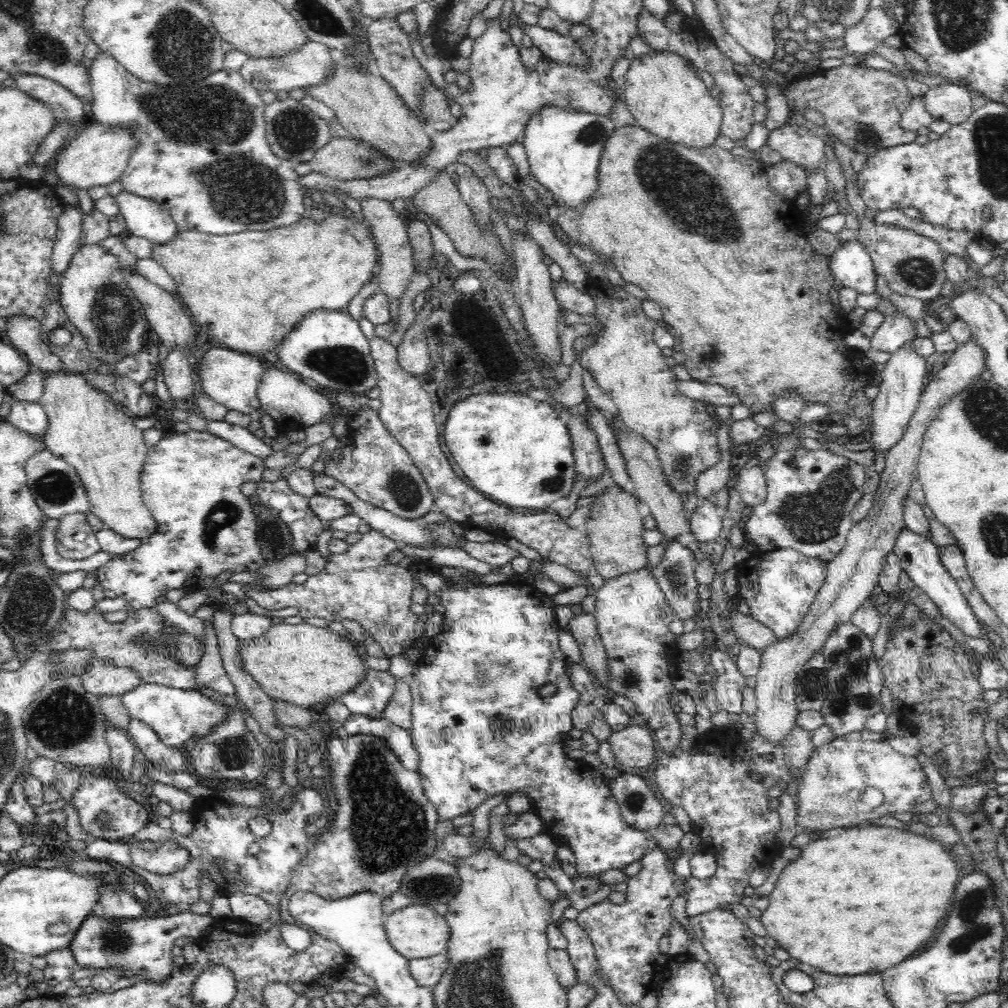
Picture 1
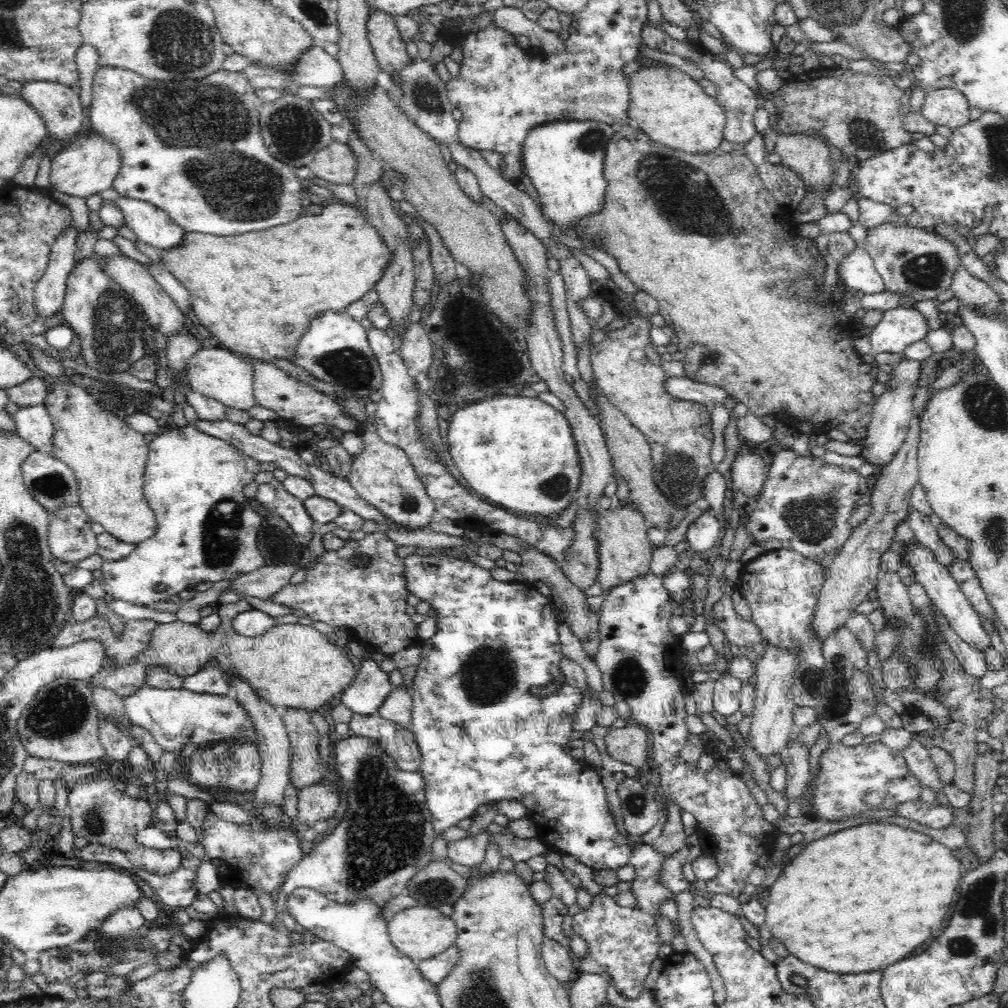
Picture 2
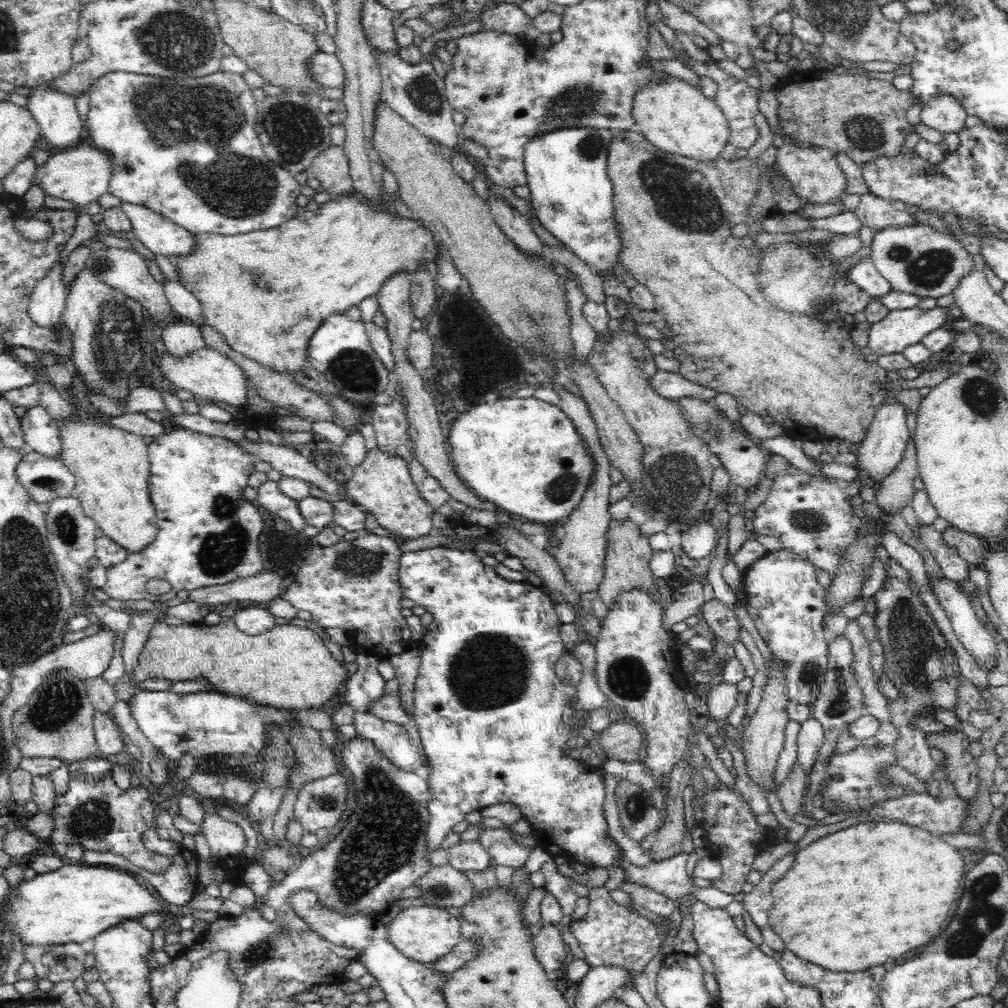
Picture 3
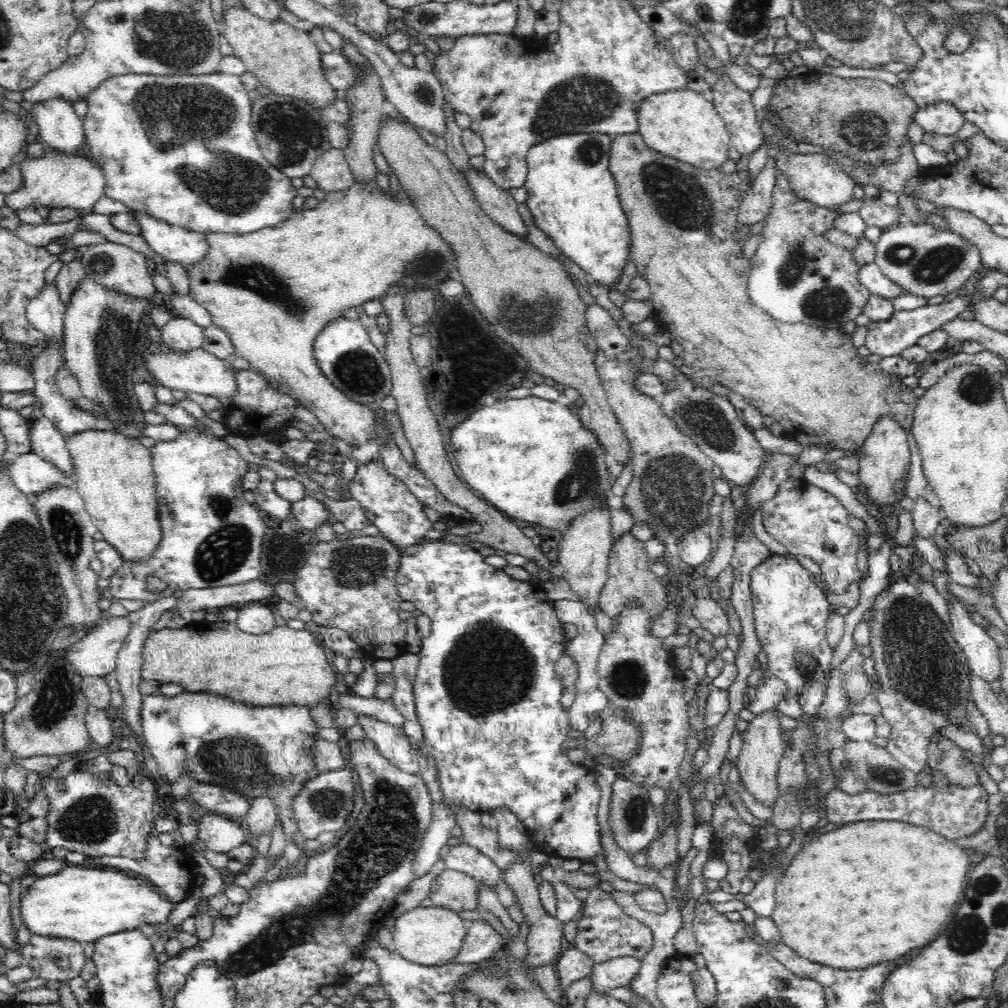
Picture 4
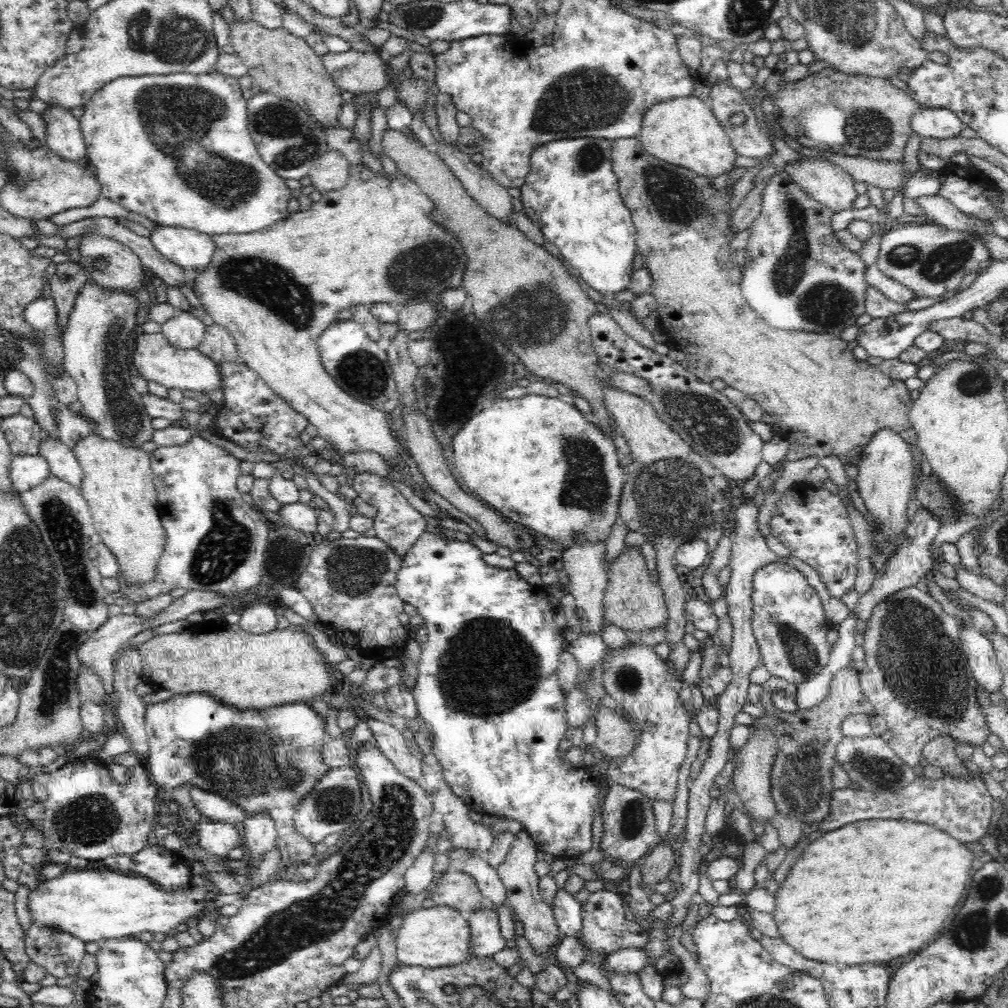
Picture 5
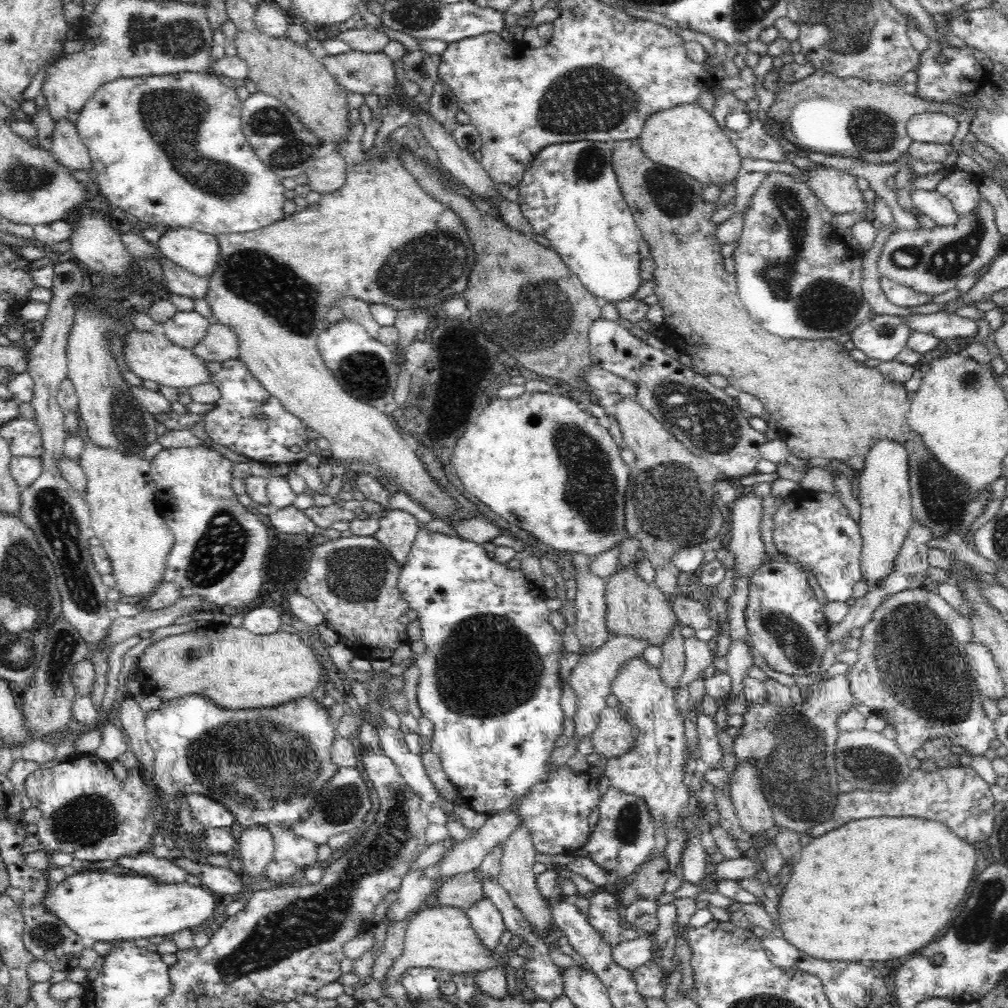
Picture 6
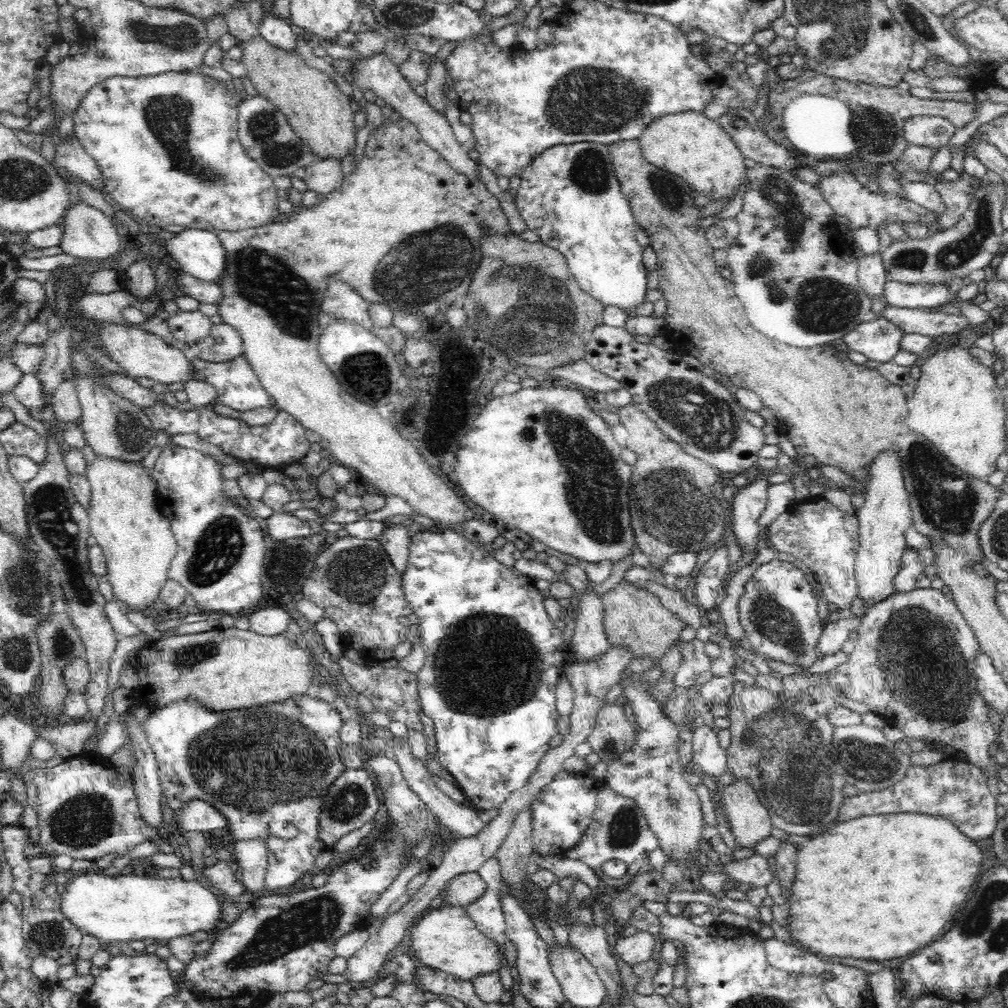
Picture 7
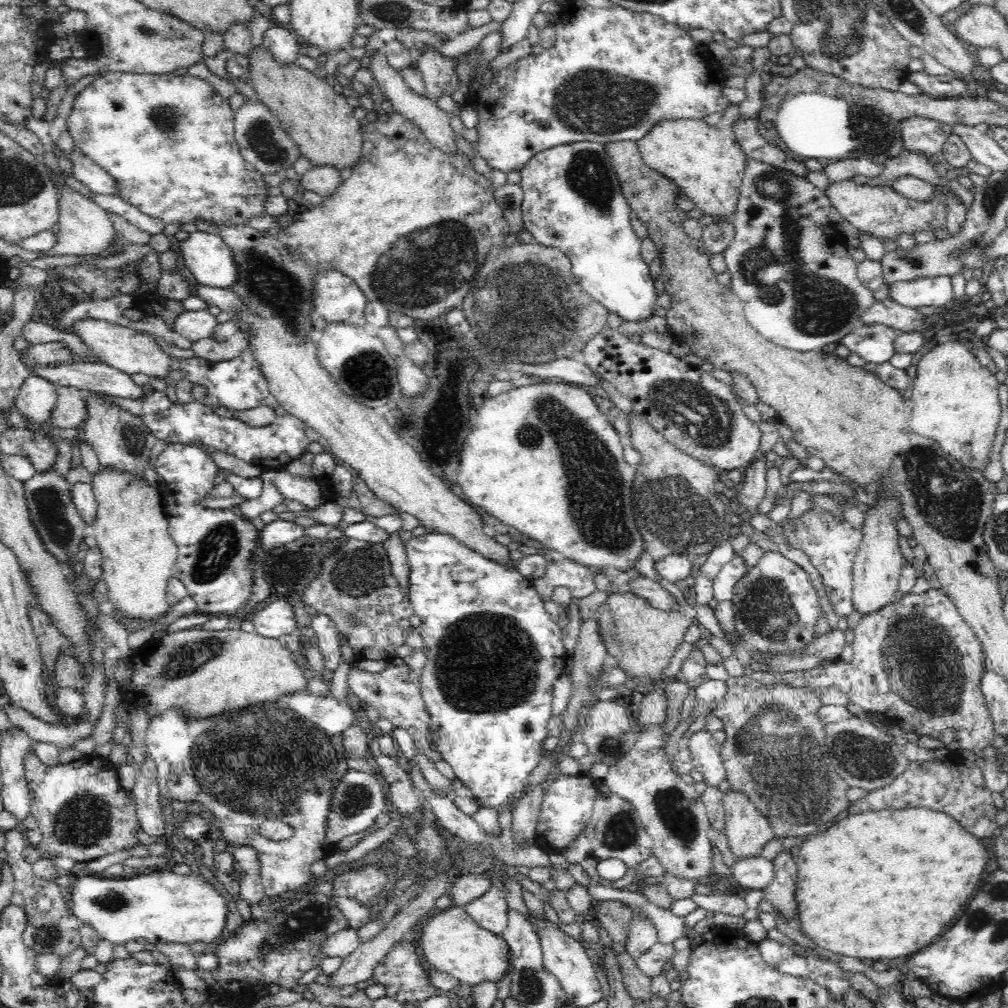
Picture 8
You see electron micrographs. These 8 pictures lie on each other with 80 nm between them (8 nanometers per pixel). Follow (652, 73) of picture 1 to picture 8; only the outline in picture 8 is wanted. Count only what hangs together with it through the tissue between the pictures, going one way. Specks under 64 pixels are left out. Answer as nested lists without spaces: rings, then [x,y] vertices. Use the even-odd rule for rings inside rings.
[[[662,119],[637,141],[637,144],[646,165],[674,181],[674,184],[680,187],[683,196],[694,201],[695,208],[703,210],[704,215],[714,216],[715,221],[733,222],[747,156],[738,147],[732,132],[709,126],[702,119],[678,119],[676,121]]]

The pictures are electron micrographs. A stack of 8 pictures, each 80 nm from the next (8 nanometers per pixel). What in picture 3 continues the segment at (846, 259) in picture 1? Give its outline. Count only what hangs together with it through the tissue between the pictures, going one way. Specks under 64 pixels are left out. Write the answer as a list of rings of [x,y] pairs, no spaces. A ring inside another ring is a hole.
[[[871,258],[859,260],[847,270],[847,277],[871,297],[892,292],[890,283],[878,272]]]

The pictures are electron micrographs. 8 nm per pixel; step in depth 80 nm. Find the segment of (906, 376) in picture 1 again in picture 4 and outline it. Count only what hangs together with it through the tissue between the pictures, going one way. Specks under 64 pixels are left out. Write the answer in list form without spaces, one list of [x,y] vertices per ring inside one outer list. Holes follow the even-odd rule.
[[[891,416],[876,422],[864,444],[856,451],[859,460],[859,481],[867,489],[868,495],[878,506],[895,506],[895,514],[900,512],[900,502],[904,498],[907,485],[907,472],[910,464],[907,432]]]

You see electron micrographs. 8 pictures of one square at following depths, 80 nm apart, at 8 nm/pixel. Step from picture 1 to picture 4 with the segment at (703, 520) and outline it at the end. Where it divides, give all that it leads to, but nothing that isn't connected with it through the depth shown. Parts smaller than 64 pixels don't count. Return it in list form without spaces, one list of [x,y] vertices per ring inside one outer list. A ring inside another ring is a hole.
[[[700,527],[685,534],[678,542],[678,554],[686,562],[689,569],[699,566],[706,559],[710,559],[712,552],[710,535],[702,532]]]

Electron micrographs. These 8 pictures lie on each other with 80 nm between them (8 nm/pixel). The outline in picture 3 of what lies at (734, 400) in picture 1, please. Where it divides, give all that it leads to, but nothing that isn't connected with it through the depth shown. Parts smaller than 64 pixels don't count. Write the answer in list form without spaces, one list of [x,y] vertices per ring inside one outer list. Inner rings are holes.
[[[658,371],[649,381],[653,390],[659,396],[668,399],[696,398],[702,401],[710,401],[719,394],[712,388],[704,388],[678,374]]]

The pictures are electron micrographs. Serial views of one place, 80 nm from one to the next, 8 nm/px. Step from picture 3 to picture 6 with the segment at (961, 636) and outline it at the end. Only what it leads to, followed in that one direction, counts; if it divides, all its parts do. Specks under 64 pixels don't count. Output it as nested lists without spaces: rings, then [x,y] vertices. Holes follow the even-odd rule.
[[[974,641],[968,644],[966,654],[971,660],[972,676],[981,694],[996,702],[1006,697],[1005,680],[994,662],[990,649],[984,643]]]

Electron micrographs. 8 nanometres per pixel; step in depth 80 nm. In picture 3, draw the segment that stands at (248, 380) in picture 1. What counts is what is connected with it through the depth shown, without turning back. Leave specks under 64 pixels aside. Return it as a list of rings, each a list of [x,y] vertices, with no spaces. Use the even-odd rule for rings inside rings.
[[[207,347],[192,352],[184,359],[172,357],[167,351],[156,356],[159,356],[157,364],[160,366],[162,375],[178,389],[188,390],[202,399],[217,400],[232,406],[240,407],[247,404],[249,377],[245,370],[228,356],[223,356],[218,351],[210,350]]]

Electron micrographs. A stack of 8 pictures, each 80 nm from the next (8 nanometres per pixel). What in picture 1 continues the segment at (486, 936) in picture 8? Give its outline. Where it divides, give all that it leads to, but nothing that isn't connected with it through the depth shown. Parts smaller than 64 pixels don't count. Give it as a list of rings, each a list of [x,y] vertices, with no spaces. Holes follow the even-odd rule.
[[[411,904],[387,916],[385,931],[392,948],[410,960],[413,958],[430,958],[446,951],[451,930],[444,915],[438,914],[433,908]]]

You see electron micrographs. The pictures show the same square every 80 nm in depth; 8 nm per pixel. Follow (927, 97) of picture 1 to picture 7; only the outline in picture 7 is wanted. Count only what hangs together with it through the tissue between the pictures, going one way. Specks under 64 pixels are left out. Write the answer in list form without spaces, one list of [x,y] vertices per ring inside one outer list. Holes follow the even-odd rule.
[[[938,115],[913,116],[905,122],[904,138],[908,144],[940,150],[946,146],[956,127]]]

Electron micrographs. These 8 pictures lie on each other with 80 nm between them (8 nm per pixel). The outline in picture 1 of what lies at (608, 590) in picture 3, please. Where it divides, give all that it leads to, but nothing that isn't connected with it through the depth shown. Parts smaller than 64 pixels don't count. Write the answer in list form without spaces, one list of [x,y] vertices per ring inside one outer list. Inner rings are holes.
[[[608,481],[606,488],[601,490],[590,504],[590,516],[582,527],[589,540],[589,551],[595,560],[594,572],[604,580],[644,569],[648,564],[646,549],[642,541],[644,532],[643,518],[650,515],[644,502],[638,501],[632,492],[626,492],[614,482]]]

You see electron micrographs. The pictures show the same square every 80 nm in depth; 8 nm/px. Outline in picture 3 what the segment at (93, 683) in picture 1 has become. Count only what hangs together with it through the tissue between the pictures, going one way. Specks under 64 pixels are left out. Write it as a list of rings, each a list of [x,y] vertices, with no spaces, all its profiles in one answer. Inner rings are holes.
[[[222,617],[216,625],[184,623],[172,626],[164,621],[156,621],[142,647],[138,664],[133,668],[131,681],[120,678],[113,686],[117,699],[127,701],[132,694],[135,695],[139,691],[138,686],[144,680],[154,677],[172,682],[206,677],[210,681],[210,687],[214,687],[218,693],[234,695],[261,706],[300,710],[323,707],[327,701],[334,699],[338,686],[350,675],[346,665],[332,656],[318,632],[287,622],[274,626],[265,634],[250,636],[235,626],[233,618]]]

